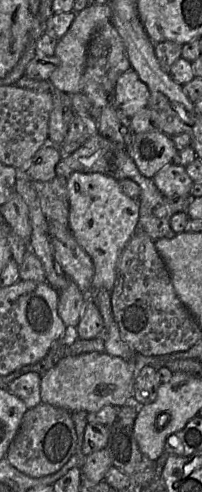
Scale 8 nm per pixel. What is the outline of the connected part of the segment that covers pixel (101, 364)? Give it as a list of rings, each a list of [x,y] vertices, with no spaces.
[[[89,352],[66,356],[42,374],[40,382],[41,402],[66,409],[71,413],[75,411],[97,412],[106,405],[121,407],[126,403],[133,402],[134,380],[137,370],[138,366],[135,362],[127,362],[106,352]]]

